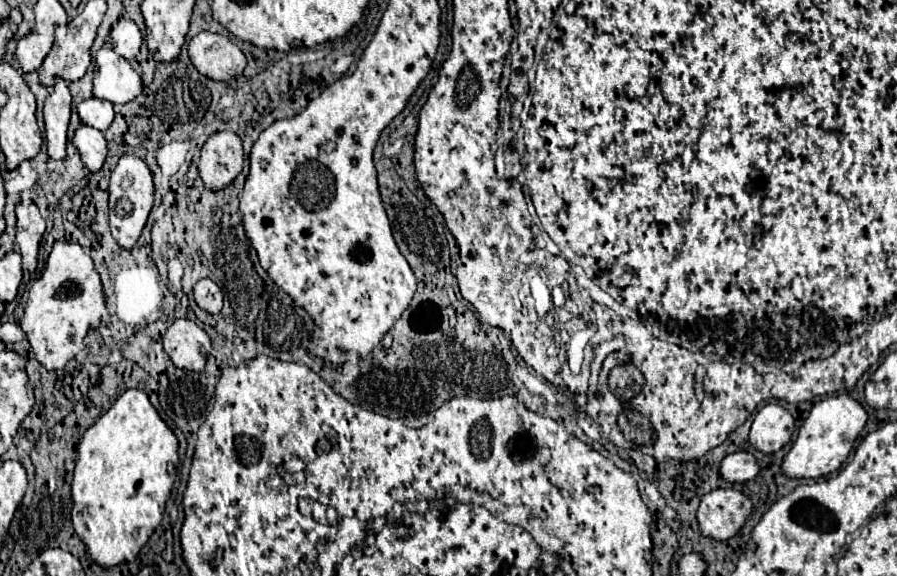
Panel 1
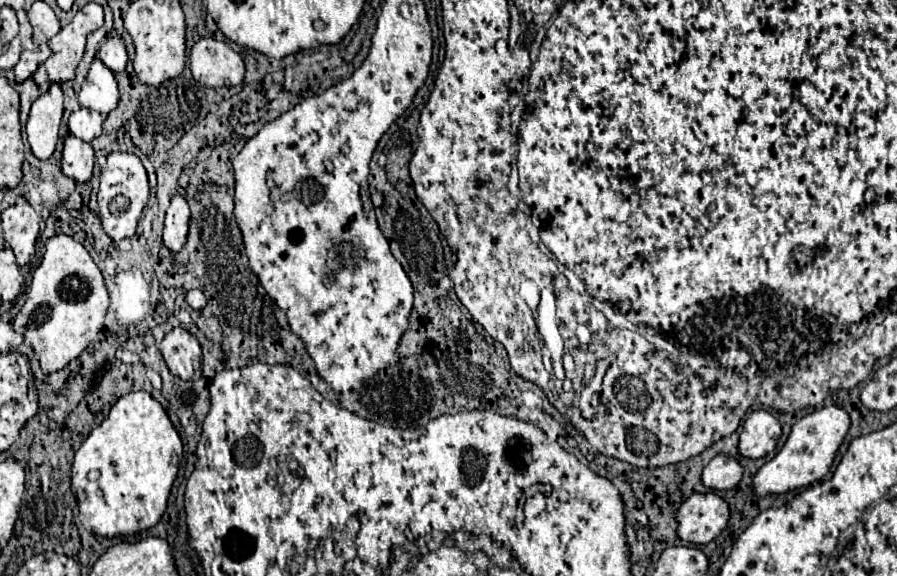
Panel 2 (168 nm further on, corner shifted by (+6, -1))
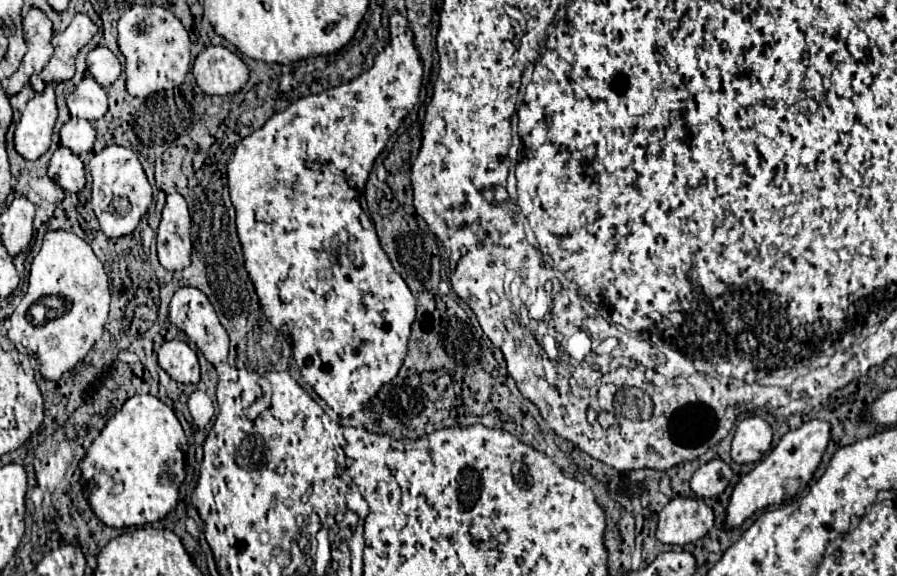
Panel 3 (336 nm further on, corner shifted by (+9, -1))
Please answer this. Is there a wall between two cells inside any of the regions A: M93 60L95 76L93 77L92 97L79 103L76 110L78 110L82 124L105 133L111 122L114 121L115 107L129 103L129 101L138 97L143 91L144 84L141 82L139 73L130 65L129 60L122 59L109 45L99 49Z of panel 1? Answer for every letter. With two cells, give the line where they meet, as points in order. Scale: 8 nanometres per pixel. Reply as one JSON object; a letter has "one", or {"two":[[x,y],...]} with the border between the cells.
{"A":{"two":[[92,96],[108,100],[115,106]]}}

